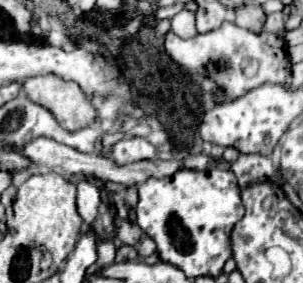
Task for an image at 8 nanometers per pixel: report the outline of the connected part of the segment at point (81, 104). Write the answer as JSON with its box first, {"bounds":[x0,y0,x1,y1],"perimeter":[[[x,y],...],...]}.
{"bounds":[23,74,97,130],"perimeter":[[[57,74],[27,78],[23,82],[27,96],[49,108],[57,122],[65,130],[81,130],[93,126],[97,120],[97,110],[87,94],[77,86],[77,82],[65,82]]]}

